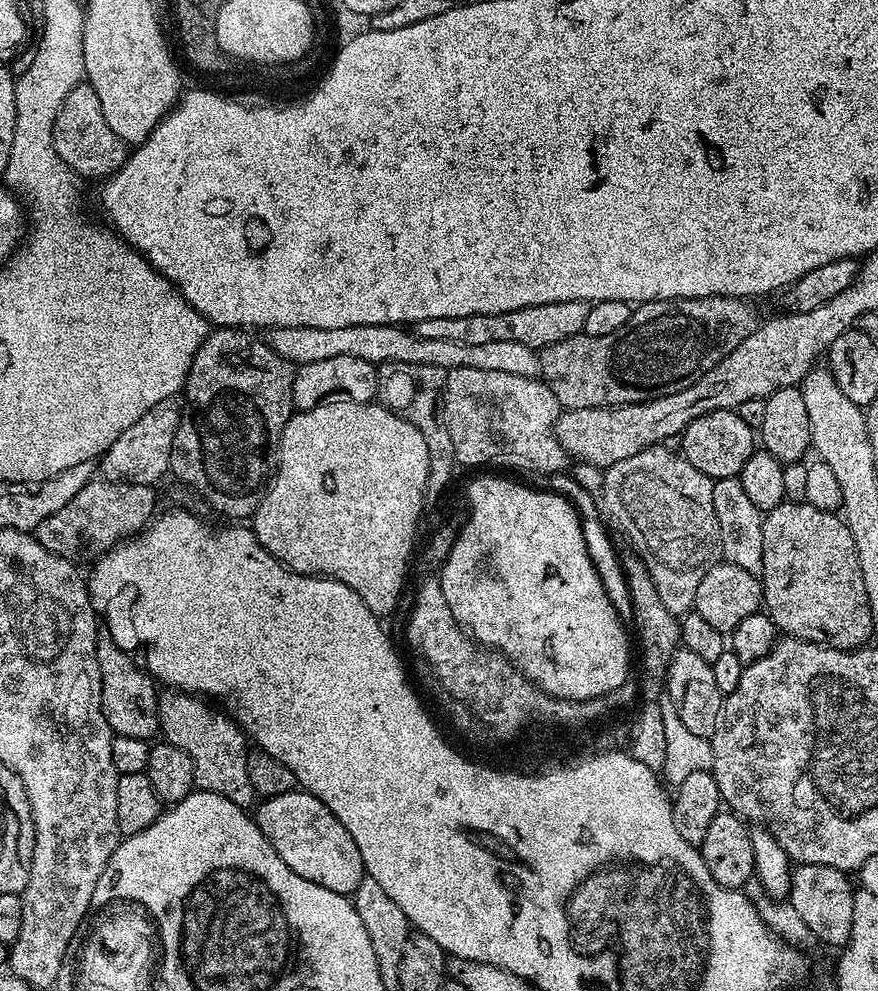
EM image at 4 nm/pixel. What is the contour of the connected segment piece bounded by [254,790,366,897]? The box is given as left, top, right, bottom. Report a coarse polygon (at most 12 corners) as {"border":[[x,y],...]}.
{"border":[[303,790],[261,799],[256,825],[294,874],[351,897],[350,830]]}

